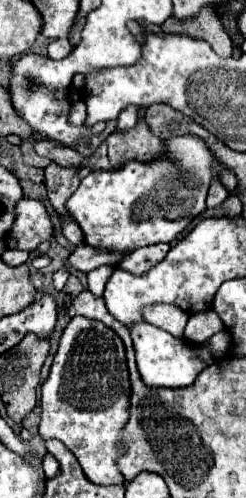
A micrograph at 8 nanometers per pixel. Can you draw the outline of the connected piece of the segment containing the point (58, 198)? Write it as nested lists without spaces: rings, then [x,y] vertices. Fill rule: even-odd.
[[[50,164],[46,166],[46,188],[48,188],[48,198],[54,206],[54,210],[68,218],[68,220],[74,220],[70,216],[70,212],[66,210],[66,200],[78,190],[80,186],[80,178],[78,178],[78,170],[80,168],[62,168],[58,164]]]

